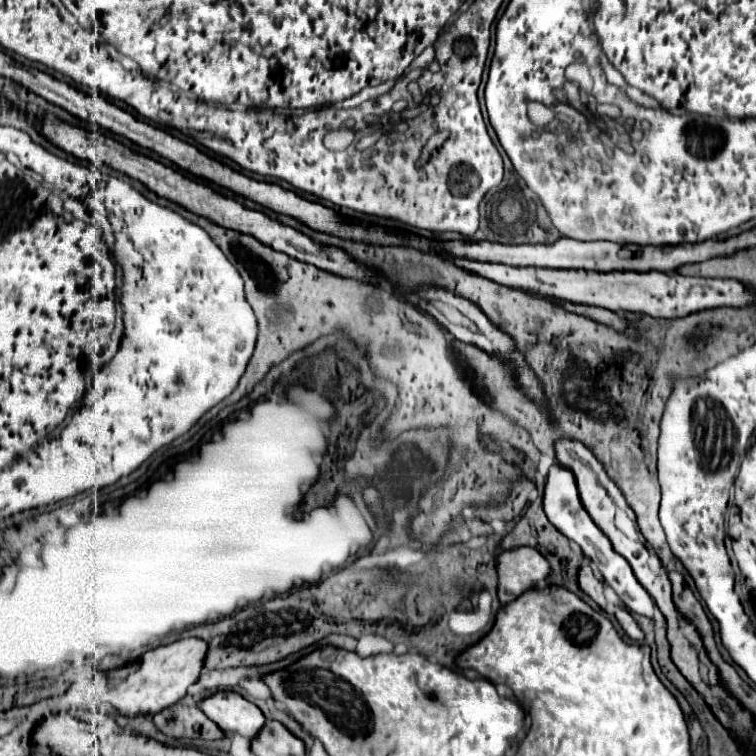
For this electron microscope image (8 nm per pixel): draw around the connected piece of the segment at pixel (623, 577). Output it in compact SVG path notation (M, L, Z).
M554 463L550 467L550 473L548 473L548 479L546 479L546 491L544 491L544 511L546 511L548 519L550 519L550 523L560 533L564 533L568 539L576 541L580 545L580 549L584 551L584 555L588 555L594 561L594 565L602 573L604 581L616 591L616 595L622 599L622 603L630 611L640 613L640 615L646 615L646 617L652 617L654 615L654 603L652 603L648 591L638 583L638 579L634 577L628 561L614 551L614 547L608 541L608 537L590 519L590 515L586 513L586 509L582 507L582 501L578 497L578 489L576 489L574 475L570 473L570 469L562 467L560 463Z

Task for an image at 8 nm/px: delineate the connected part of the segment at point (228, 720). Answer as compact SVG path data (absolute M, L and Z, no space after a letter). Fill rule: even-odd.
M218 691L198 703L198 707L226 733L240 733L248 739L254 739L264 725L264 715L258 707L252 707L236 691Z

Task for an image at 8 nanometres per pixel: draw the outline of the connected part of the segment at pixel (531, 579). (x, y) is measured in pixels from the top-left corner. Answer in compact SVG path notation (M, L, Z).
M532 547L502 549L496 559L496 573L498 599L504 605L528 589L540 587L550 575L550 565Z

